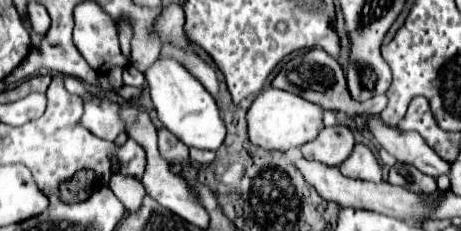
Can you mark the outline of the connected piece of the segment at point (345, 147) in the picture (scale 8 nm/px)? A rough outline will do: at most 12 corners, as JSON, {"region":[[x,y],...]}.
{"region":[[349,127],[321,129],[301,151],[309,161],[337,167],[353,153]]}

